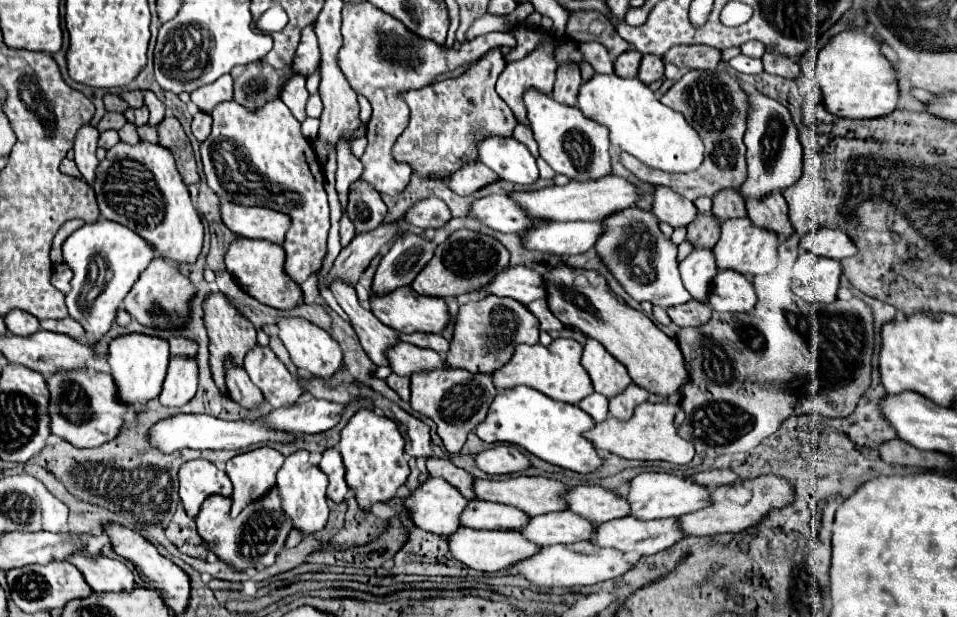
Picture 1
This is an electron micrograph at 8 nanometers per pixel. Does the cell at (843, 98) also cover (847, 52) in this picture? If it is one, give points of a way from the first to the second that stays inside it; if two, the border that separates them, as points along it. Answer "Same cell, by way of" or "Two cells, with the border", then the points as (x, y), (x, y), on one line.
Same cell, by way of (854, 71)

